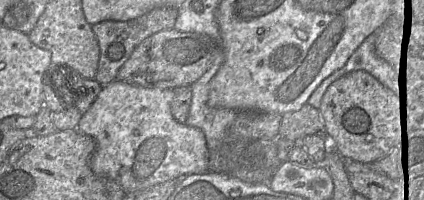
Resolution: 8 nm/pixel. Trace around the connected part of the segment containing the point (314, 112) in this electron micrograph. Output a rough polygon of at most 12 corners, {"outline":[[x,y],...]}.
{"outline":[[304,104],[281,116],[279,139],[324,134],[318,108]]}

